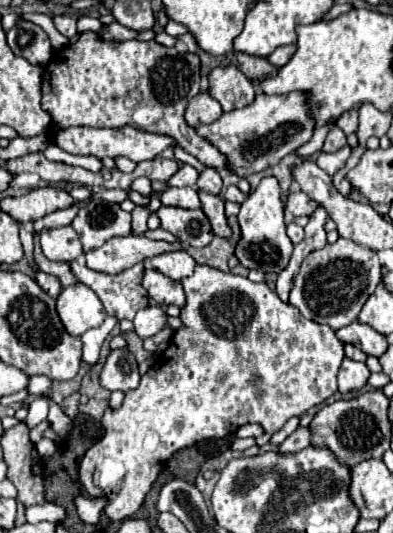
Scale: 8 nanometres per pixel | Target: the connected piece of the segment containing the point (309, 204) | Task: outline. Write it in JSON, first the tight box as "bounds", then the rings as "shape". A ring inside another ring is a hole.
{"bounds":[286,190,316,216],"shape":[[[296,190],[288,196],[288,202],[286,202],[286,210],[292,214],[292,216],[310,216],[314,210],[316,210],[316,202],[312,198],[306,198],[306,194],[302,194],[302,190]]]}

